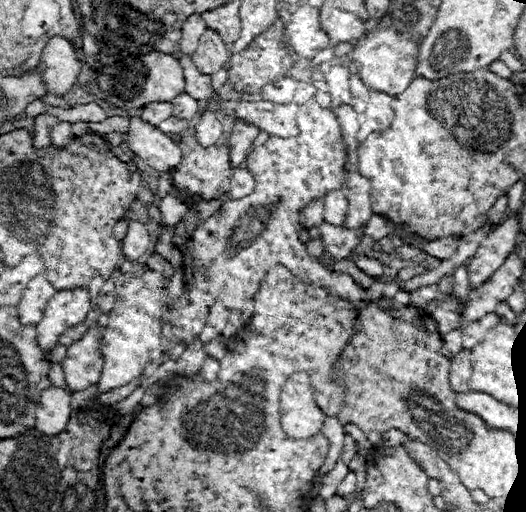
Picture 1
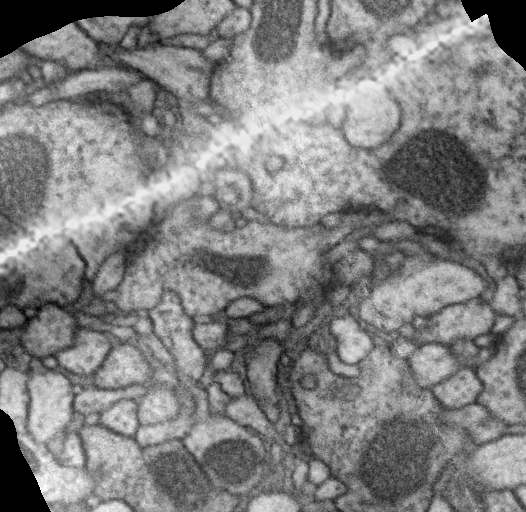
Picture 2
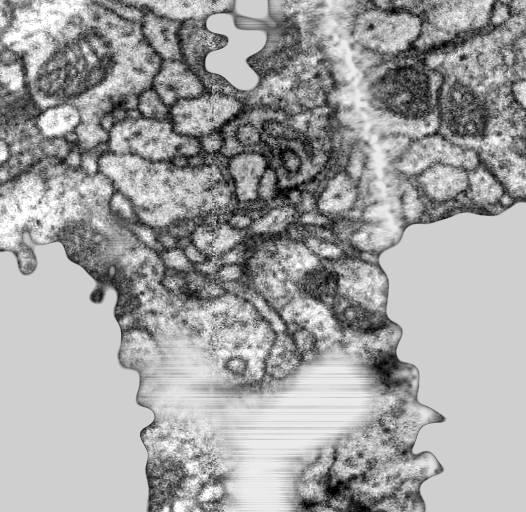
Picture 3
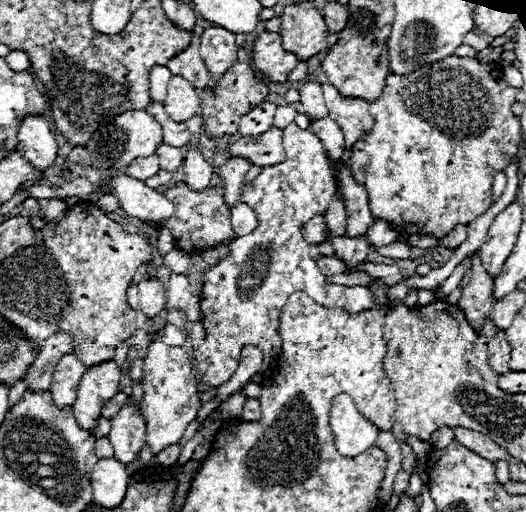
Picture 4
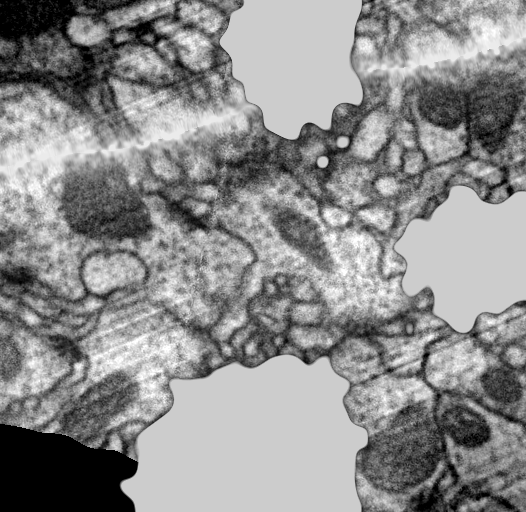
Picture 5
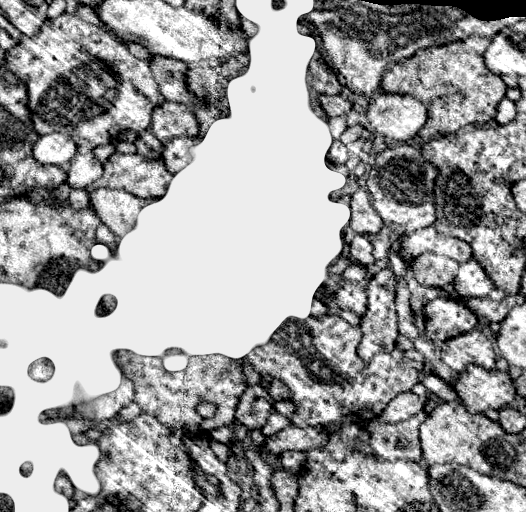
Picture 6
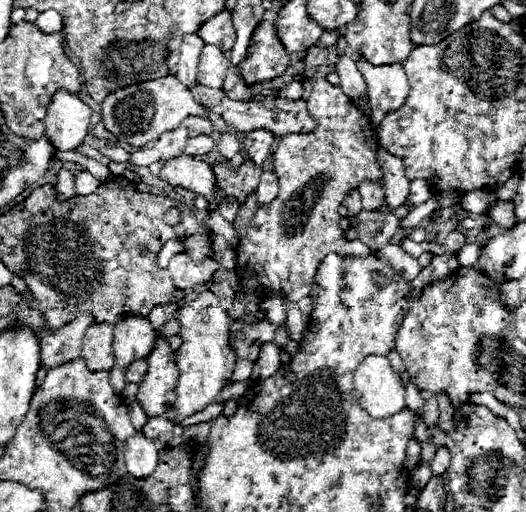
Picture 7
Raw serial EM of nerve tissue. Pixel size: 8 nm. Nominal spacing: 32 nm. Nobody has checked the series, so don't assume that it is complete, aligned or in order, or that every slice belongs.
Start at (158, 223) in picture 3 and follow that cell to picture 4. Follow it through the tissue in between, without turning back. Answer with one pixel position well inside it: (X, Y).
(170, 401)

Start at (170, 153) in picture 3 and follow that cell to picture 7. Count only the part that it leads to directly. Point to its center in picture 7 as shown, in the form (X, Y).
(157, 392)

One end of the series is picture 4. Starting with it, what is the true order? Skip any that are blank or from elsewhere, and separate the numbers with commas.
4, 1, 5, 7, 2, 6, 3

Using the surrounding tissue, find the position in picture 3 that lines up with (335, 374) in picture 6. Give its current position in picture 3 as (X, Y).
(362, 316)

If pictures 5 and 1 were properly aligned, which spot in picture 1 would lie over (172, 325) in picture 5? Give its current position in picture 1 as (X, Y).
(351, 346)

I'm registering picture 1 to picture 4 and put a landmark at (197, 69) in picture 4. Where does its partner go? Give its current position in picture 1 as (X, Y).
(231, 26)

